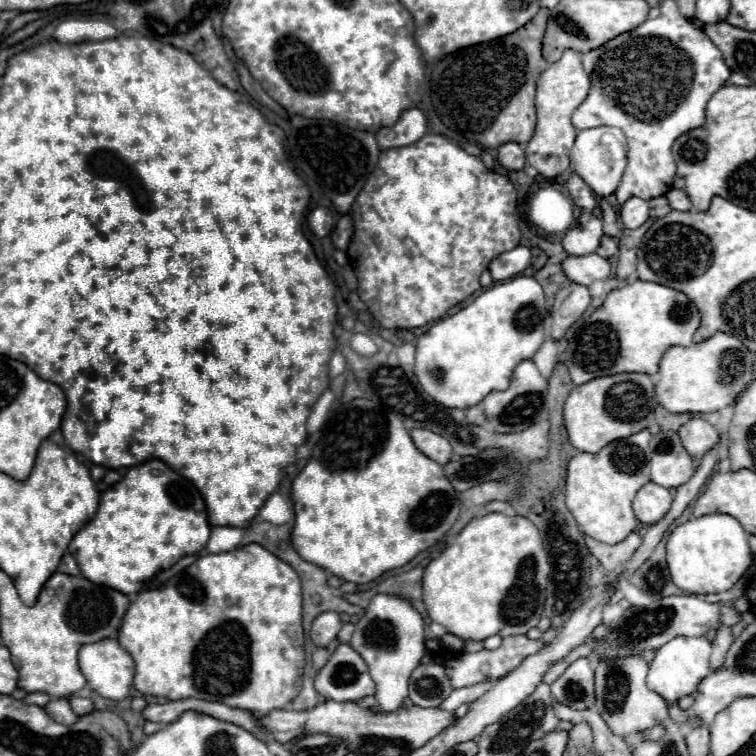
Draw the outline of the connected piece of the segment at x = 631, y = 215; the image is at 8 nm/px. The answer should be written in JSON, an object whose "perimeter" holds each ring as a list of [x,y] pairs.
{"perimeter":[[[629,198],[621,206],[621,220],[625,228],[639,228],[649,218],[649,206],[641,198]]]}

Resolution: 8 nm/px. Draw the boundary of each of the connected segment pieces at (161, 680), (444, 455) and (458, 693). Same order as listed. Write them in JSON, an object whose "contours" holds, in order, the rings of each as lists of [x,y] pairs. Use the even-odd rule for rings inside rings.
{"contours":[[[[247,544],[247,546],[241,546],[231,552],[223,552],[223,554],[205,554],[197,562],[193,562],[185,572],[169,578],[163,586],[141,590],[137,594],[137,598],[131,602],[131,606],[123,618],[123,626],[117,634],[117,640],[119,640],[121,648],[125,648],[131,654],[131,658],[135,660],[133,684],[141,694],[159,696],[159,698],[167,698],[167,700],[183,700],[183,698],[215,700],[215,702],[225,702],[227,706],[233,706],[233,708],[251,710],[257,718],[261,718],[269,710],[285,708],[287,704],[291,704],[291,700],[301,690],[301,678],[303,678],[303,666],[305,666],[305,650],[303,650],[305,634],[303,634],[303,626],[301,626],[301,580],[287,562],[279,560],[275,554],[271,554],[269,550],[265,550],[259,544]]],[[[423,428],[411,430],[411,440],[417,444],[417,448],[419,448],[425,456],[429,456],[431,460],[435,460],[435,462],[441,464],[441,466],[447,464],[447,462],[451,460],[451,456],[453,456],[451,444],[449,444],[443,436],[435,434],[435,432],[431,432],[431,430],[423,430]]],[[[483,682],[483,684],[475,684],[475,686],[469,686],[469,688],[459,688],[459,690],[453,690],[451,696],[447,700],[441,702],[441,710],[457,710],[461,704],[465,702],[475,702],[477,698],[481,698],[495,682]]]]}

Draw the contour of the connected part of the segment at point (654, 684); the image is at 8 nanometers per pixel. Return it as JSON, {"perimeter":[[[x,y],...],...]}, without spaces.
{"perimeter":[[[677,636],[665,646],[661,646],[649,666],[647,674],[647,686],[649,690],[657,692],[661,698],[665,698],[669,704],[677,704],[679,698],[693,694],[699,686],[699,682],[711,674],[709,668],[709,656],[711,656],[711,642],[707,638],[685,638]]]}

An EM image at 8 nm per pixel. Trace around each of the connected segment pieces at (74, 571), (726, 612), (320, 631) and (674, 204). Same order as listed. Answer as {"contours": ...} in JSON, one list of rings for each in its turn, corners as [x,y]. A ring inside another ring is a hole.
{"contours":[[[[65,554],[65,556],[63,556],[63,560],[61,560],[61,564],[59,564],[59,572],[65,572],[65,574],[69,574],[69,576],[79,576],[79,574],[81,574],[81,572],[79,572],[79,566],[77,566],[77,562],[73,560],[71,554]]],[[[721,606],[721,624],[723,626],[733,626],[739,622],[739,614],[731,606]]],[[[323,612],[319,614],[315,620],[313,620],[313,626],[311,626],[311,642],[317,646],[317,648],[327,648],[329,642],[335,640],[337,632],[341,630],[341,622],[339,622],[339,614],[337,612]]],[[[671,188],[665,196],[669,198],[669,206],[671,206],[673,210],[691,210],[691,200],[687,198],[685,192]]]]}

